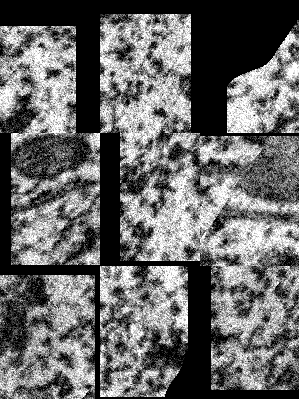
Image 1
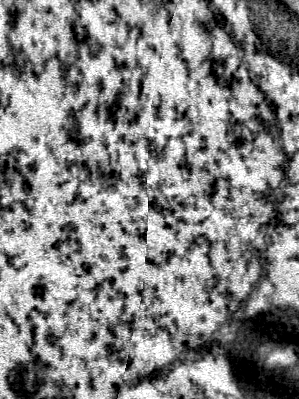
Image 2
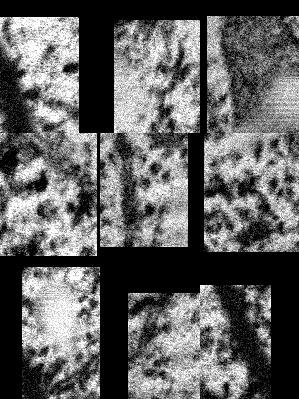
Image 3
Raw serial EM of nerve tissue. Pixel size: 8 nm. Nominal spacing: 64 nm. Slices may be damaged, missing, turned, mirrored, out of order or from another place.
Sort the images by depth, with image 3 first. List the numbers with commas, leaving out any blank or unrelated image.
3, 2, 1

